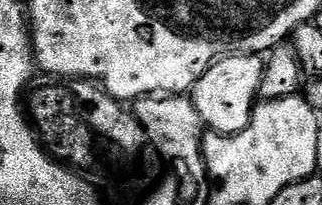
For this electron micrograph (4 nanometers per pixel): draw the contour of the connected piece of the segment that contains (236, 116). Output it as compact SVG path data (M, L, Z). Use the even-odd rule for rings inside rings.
M234 54L213 63L191 91L202 123L218 134L238 134L253 117L253 108L259 98L264 71L265 62L251 54Z

